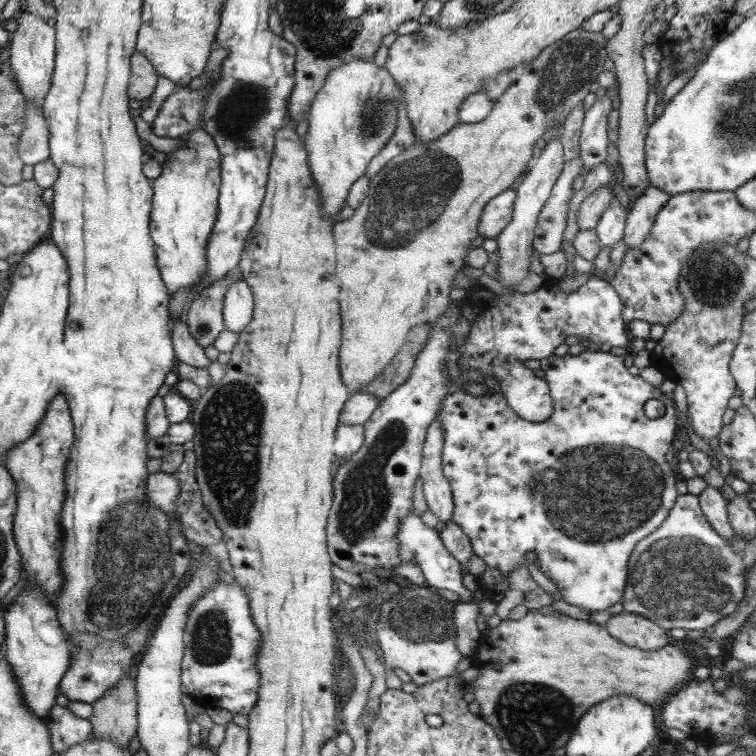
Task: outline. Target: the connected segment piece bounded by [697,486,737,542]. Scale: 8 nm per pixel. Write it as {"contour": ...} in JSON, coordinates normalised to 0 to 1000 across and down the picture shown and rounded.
{"contour":[[[939,643],[922,655],[925,659],[926,675],[931,680],[931,685],[940,693],[943,701],[962,717],[970,717],[975,709],[964,694],[960,661],[956,660],[954,651]]]}

